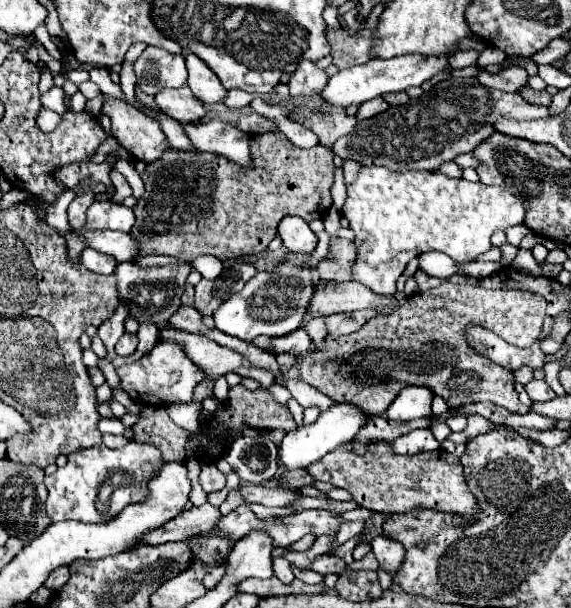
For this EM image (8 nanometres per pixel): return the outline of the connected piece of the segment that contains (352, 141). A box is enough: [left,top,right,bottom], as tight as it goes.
[334,79,548,171]

